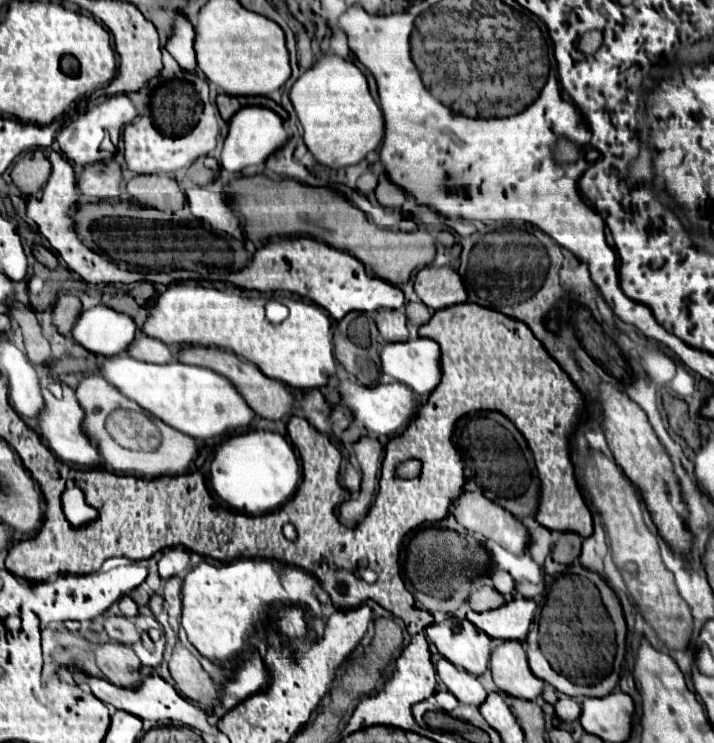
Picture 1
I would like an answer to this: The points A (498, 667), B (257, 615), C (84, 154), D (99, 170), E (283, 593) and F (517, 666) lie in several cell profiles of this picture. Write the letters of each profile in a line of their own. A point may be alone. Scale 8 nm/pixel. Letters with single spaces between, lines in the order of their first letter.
A F
B E
C
D

